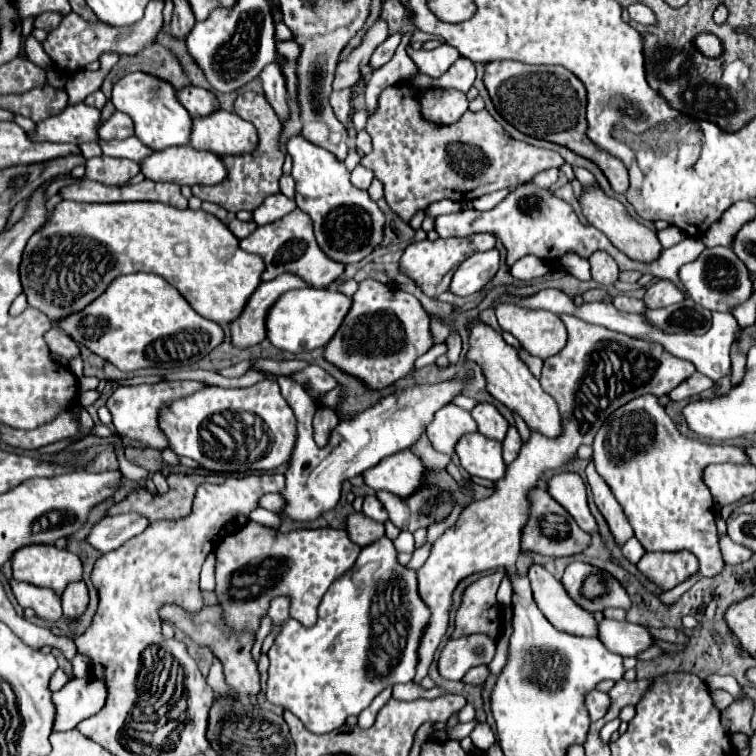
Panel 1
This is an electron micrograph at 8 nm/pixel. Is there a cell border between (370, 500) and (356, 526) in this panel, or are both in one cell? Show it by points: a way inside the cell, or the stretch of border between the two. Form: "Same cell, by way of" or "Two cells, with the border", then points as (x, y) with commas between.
Two cells, with the border (362, 512), (367, 517), (369, 517), (369, 519), (384, 524)

